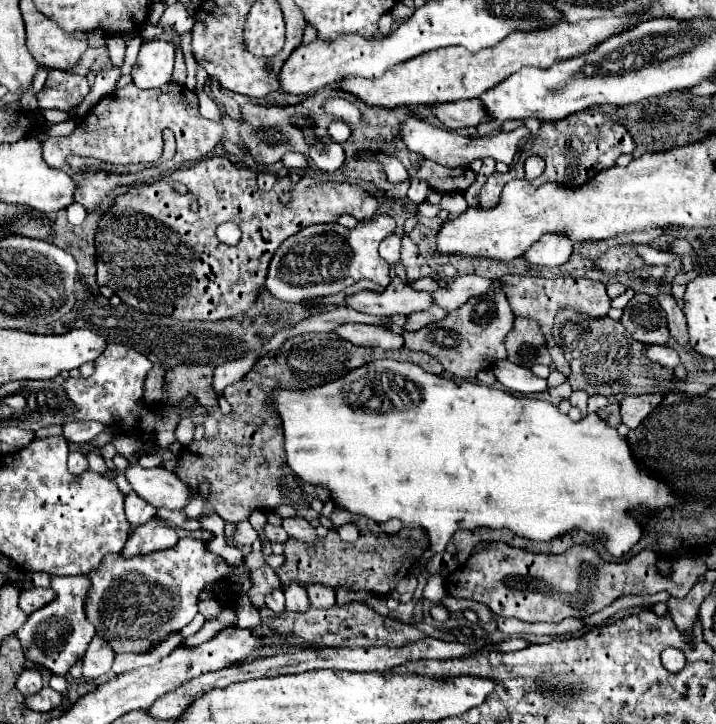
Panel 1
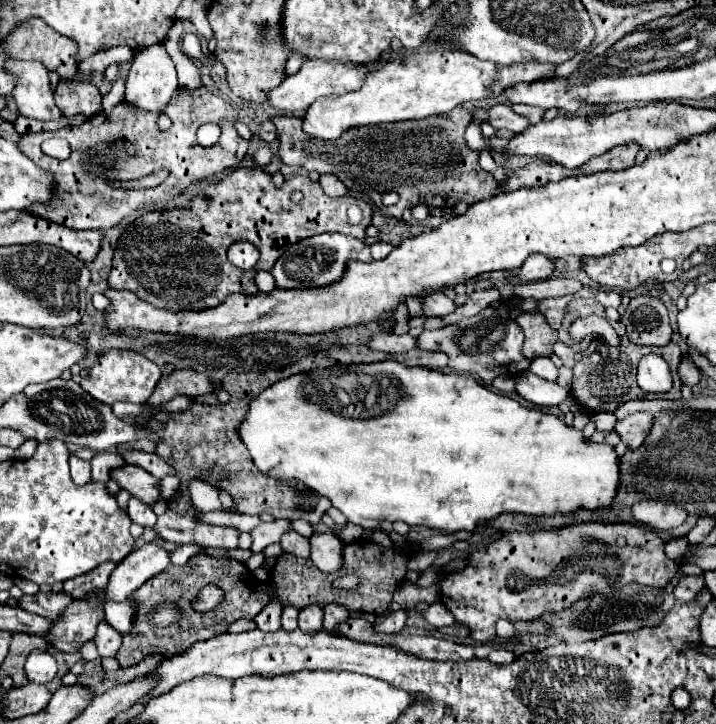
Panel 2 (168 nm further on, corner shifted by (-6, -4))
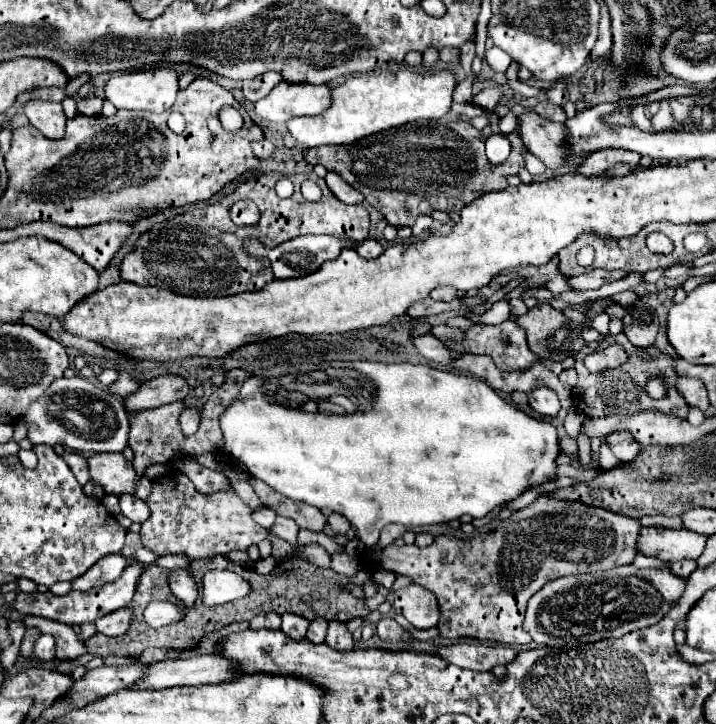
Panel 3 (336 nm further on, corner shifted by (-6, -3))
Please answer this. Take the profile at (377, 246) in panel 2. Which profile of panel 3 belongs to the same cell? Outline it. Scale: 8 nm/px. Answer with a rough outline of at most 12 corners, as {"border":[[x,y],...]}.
{"border":[[366,239],[356,245],[358,255],[374,259],[382,253],[380,243]]}

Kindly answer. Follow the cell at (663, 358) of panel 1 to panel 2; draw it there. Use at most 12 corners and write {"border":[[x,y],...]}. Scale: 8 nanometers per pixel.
{"border":[[690,360],[680,362],[678,374],[684,384],[700,380],[698,370]]}

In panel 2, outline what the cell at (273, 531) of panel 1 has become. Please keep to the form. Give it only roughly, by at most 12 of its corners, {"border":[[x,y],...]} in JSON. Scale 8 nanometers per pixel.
{"border":[[288,530],[280,540],[284,552],[308,558],[308,538]]}

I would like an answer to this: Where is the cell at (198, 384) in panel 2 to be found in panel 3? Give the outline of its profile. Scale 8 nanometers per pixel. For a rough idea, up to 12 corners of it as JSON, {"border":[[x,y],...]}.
{"border":[[176,375],[144,381],[124,397],[128,413],[156,409],[188,395]]}

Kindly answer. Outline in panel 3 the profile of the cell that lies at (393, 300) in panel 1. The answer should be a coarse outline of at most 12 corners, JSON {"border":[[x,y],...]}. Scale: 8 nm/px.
{"border":[[454,287],[434,289],[430,297],[436,301],[458,299],[458,291]]}

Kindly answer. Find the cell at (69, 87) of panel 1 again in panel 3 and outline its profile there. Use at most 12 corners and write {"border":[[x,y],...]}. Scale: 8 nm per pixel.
{"border":[[86,97],[78,101],[82,115],[100,115],[102,97]]}

